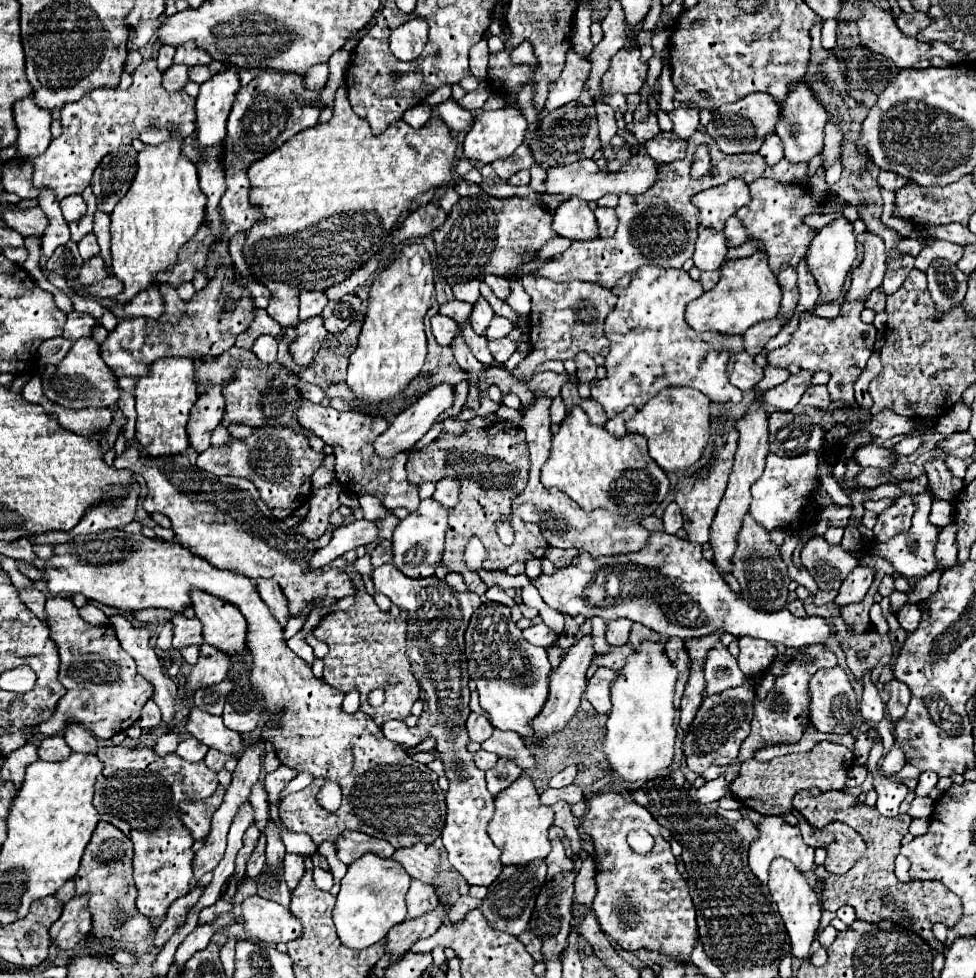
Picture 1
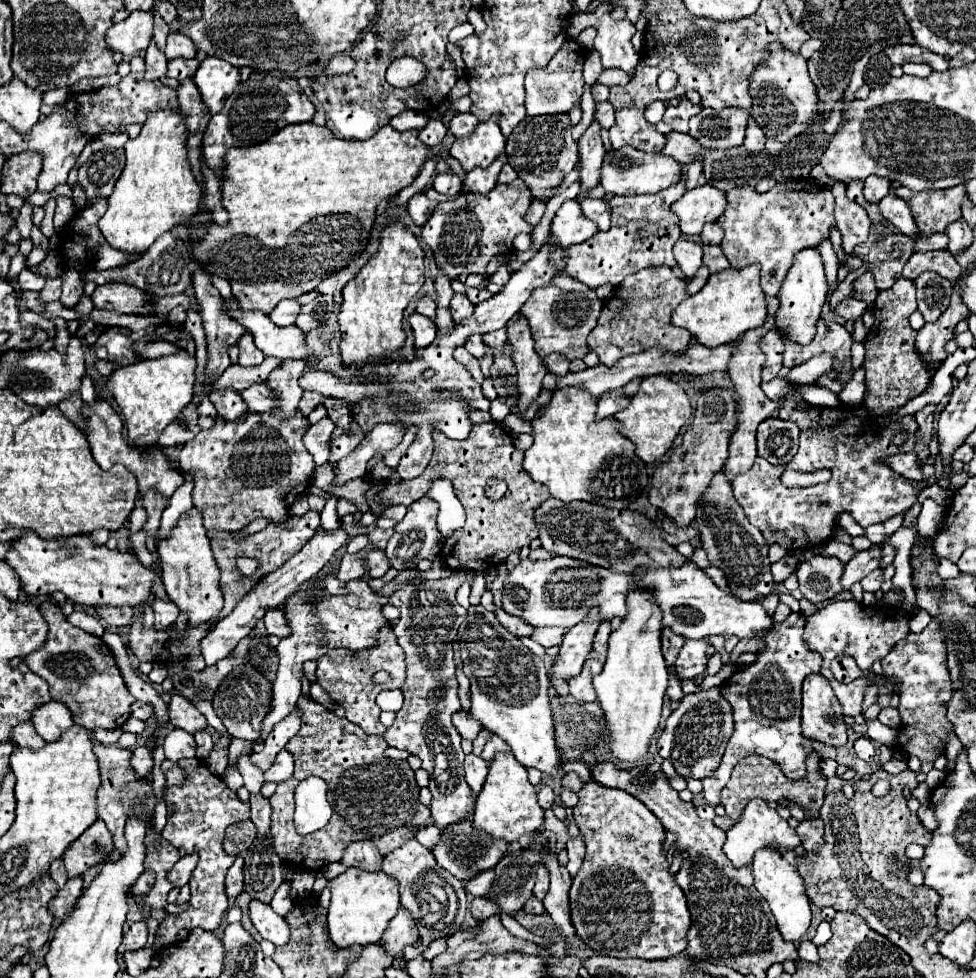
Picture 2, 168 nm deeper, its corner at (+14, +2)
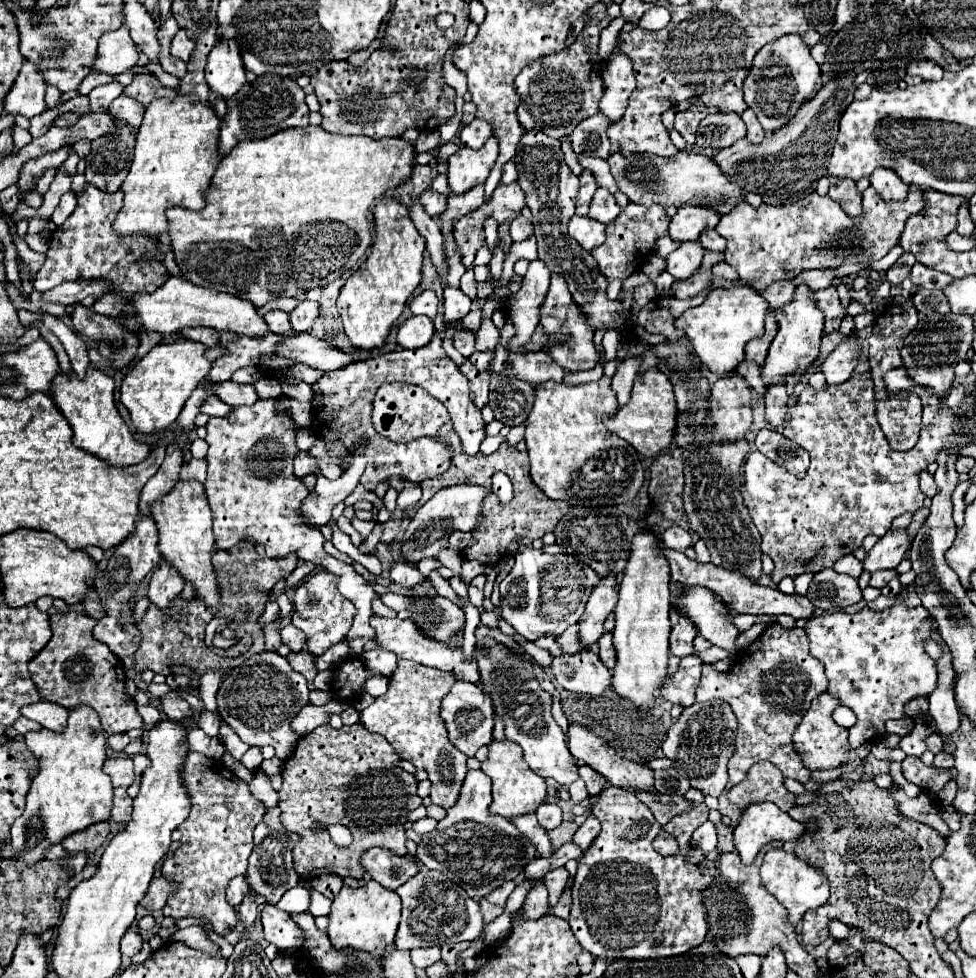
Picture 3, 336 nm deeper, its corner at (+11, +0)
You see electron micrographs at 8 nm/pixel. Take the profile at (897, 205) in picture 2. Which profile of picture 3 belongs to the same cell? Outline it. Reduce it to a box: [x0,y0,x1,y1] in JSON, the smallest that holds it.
[869,169,909,201]

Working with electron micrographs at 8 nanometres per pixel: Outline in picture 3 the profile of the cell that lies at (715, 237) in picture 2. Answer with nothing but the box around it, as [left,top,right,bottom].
[699,229,725,251]

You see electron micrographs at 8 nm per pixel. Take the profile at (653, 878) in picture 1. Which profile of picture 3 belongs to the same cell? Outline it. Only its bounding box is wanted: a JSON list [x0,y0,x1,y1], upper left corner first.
[569,787,715,959]

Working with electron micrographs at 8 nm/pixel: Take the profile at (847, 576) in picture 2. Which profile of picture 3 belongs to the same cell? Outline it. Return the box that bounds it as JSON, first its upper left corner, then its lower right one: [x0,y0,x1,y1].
[863,529,911,573]

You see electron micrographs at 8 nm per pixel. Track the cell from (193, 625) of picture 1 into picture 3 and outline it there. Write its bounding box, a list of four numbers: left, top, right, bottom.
[149,561,183,607]

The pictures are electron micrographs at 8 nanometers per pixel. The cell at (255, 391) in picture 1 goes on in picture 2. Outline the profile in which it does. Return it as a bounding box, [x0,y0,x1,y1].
[208,387,248,421]

